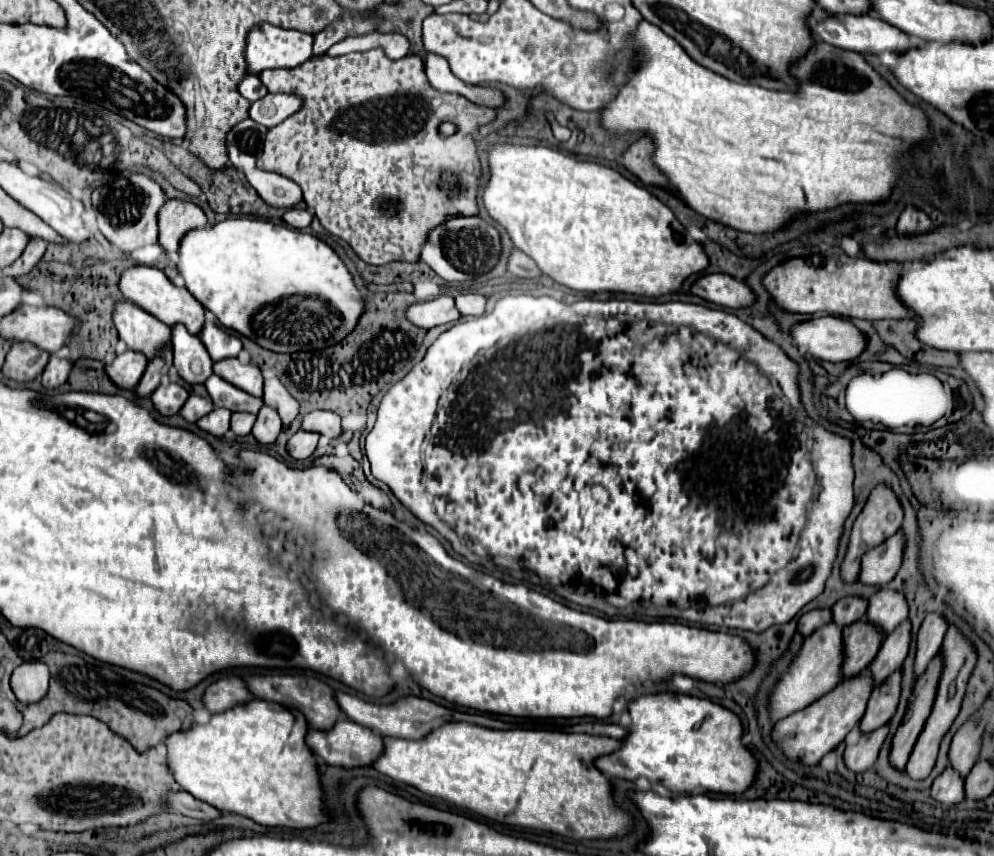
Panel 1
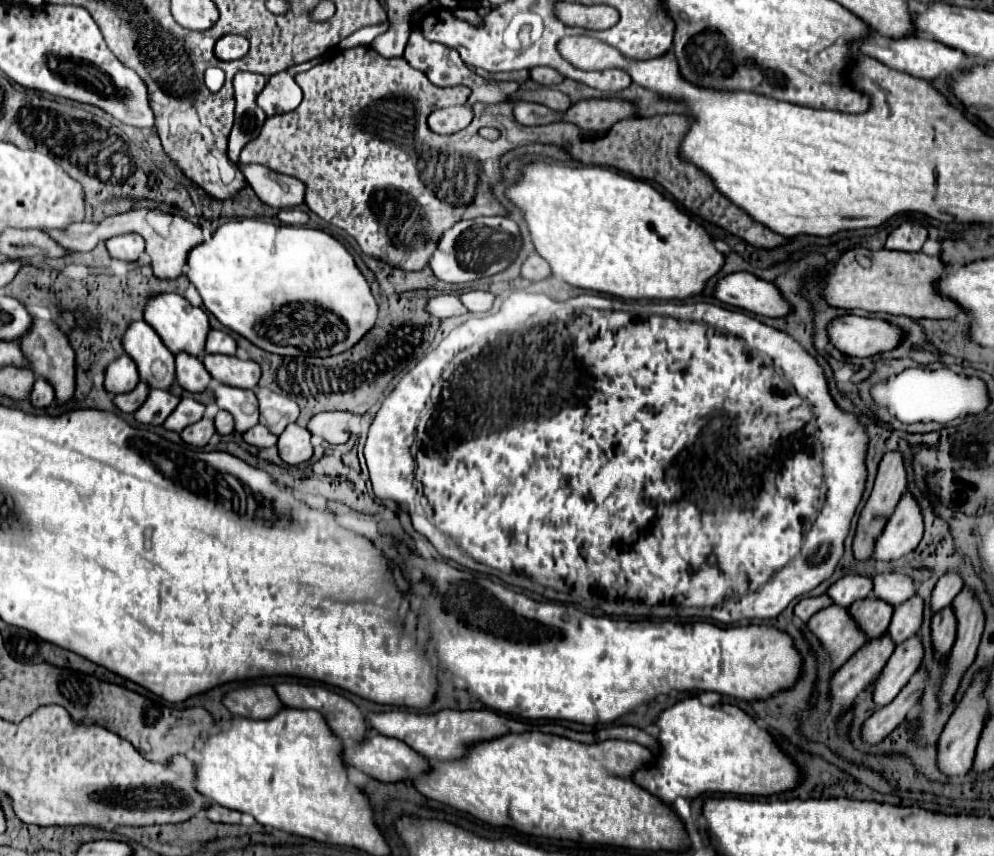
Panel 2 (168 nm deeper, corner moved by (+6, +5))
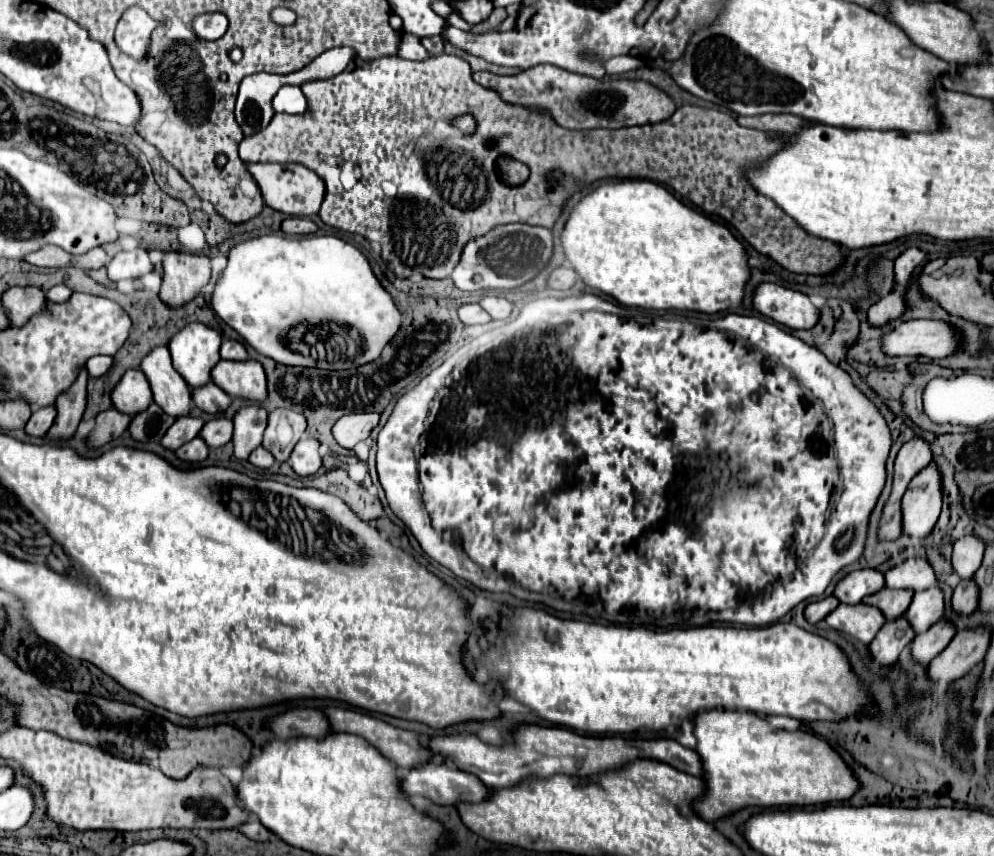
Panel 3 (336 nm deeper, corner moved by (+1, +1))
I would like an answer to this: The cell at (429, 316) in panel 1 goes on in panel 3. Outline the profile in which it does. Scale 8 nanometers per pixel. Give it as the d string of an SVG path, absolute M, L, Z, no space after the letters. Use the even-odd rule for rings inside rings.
M466 303L458 307L458 317L464 325L476 325L476 323L488 323L490 317L488 313L484 313L484 309L480 309L478 303Z

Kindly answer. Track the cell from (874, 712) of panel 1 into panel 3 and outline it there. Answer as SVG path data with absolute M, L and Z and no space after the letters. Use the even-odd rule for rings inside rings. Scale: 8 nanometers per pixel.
M938 621L926 633L916 635L912 641L912 659L918 665L928 665L954 637L954 627L946 621Z

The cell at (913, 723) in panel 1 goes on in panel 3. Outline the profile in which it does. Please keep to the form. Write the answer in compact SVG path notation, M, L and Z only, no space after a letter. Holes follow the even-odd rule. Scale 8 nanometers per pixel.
M972 579L968 581L960 581L958 587L954 589L952 595L952 609L962 615L968 617L976 611L978 607L978 593L976 593L976 585L972 585Z

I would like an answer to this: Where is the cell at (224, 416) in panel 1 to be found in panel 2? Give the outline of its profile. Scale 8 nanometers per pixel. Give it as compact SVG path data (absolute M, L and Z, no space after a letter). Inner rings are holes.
M201 419L189 427L185 427L181 431L181 439L193 447L205 447L211 439L211 435L215 433L215 425L213 425L213 419Z

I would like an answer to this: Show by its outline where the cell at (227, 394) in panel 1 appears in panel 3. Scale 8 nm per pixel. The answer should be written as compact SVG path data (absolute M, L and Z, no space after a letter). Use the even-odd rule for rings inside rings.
M258 403L244 405L234 415L234 455L238 459L248 459L250 451L262 443L262 433L266 429L266 409Z

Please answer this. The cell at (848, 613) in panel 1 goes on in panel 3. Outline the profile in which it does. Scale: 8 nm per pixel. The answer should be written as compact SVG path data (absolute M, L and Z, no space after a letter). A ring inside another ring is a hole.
M860 569L848 573L834 589L840 603L858 605L866 595L872 595L884 587L884 575L874 569Z

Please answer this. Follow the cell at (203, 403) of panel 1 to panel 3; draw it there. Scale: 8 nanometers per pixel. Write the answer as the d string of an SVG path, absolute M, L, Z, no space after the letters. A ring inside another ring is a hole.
M190 415L178 417L176 423L162 437L162 445L176 451L180 445L192 441L200 433L202 425L204 425L204 421L200 417L190 417Z

